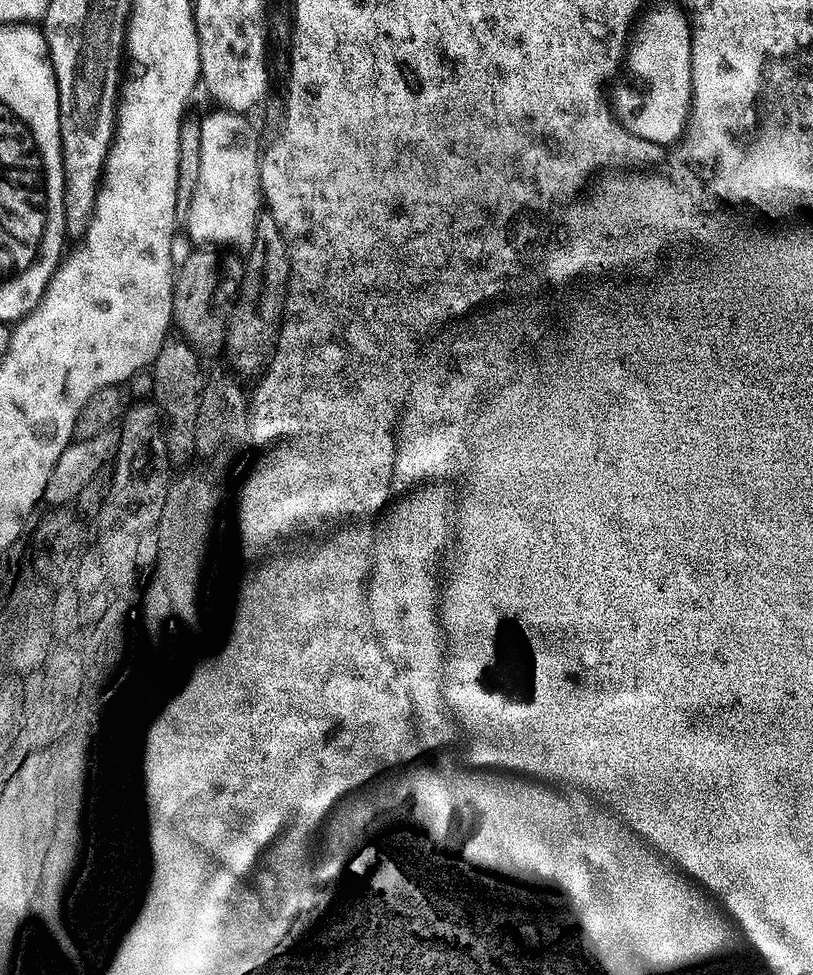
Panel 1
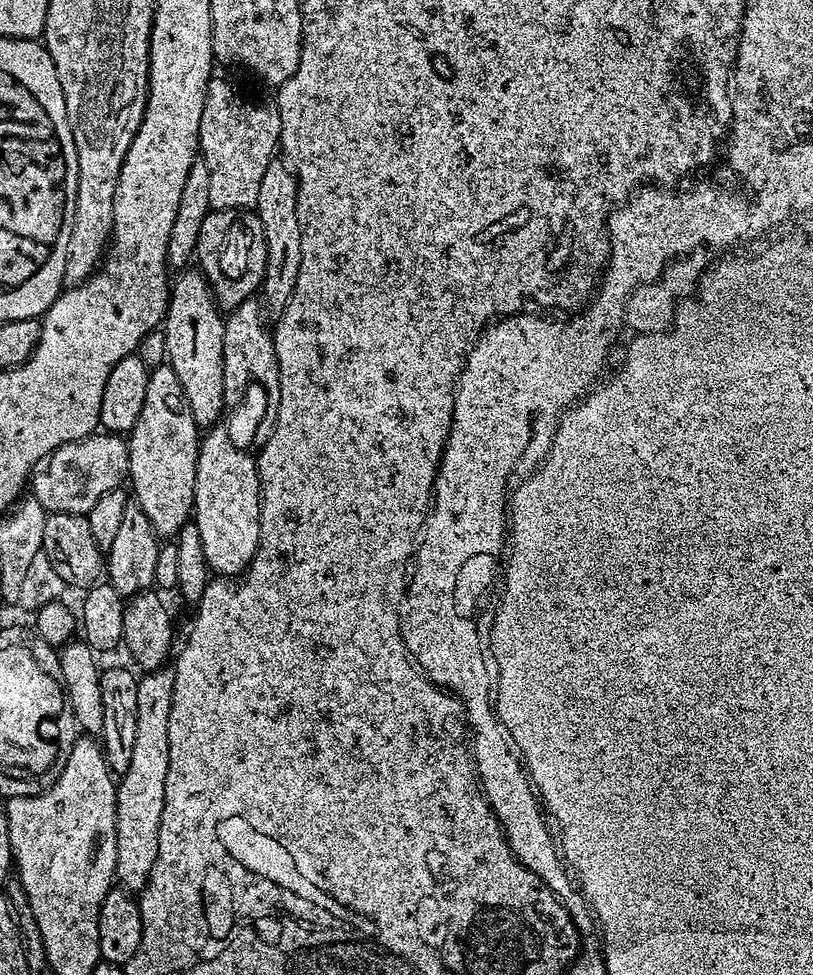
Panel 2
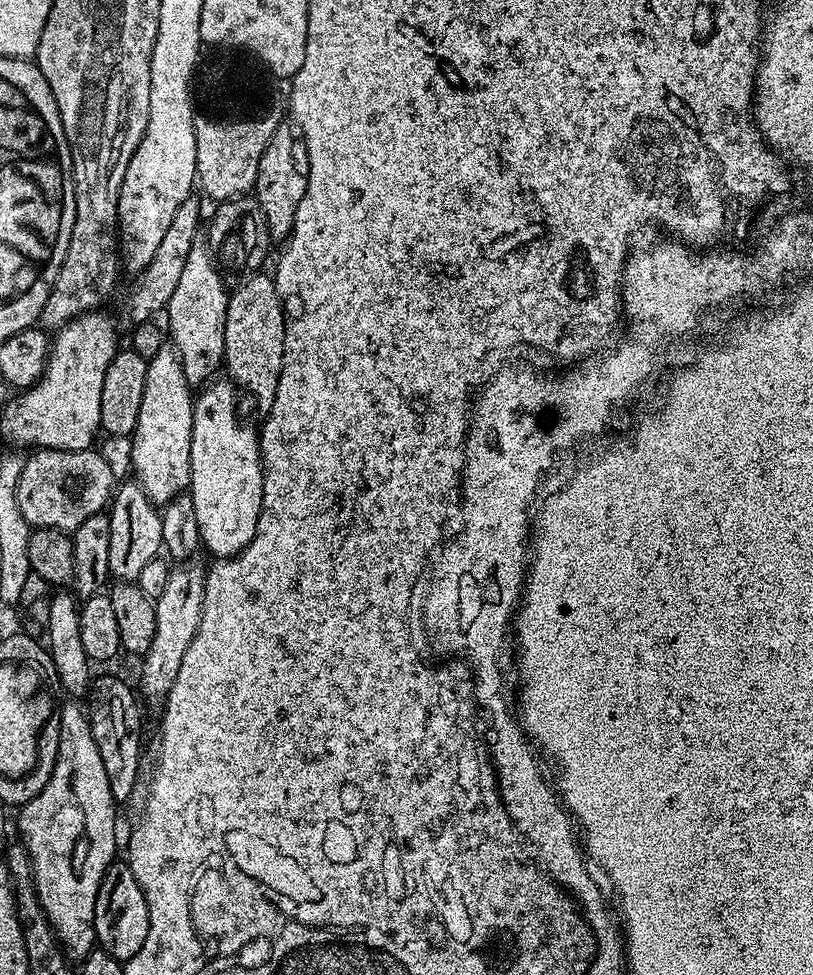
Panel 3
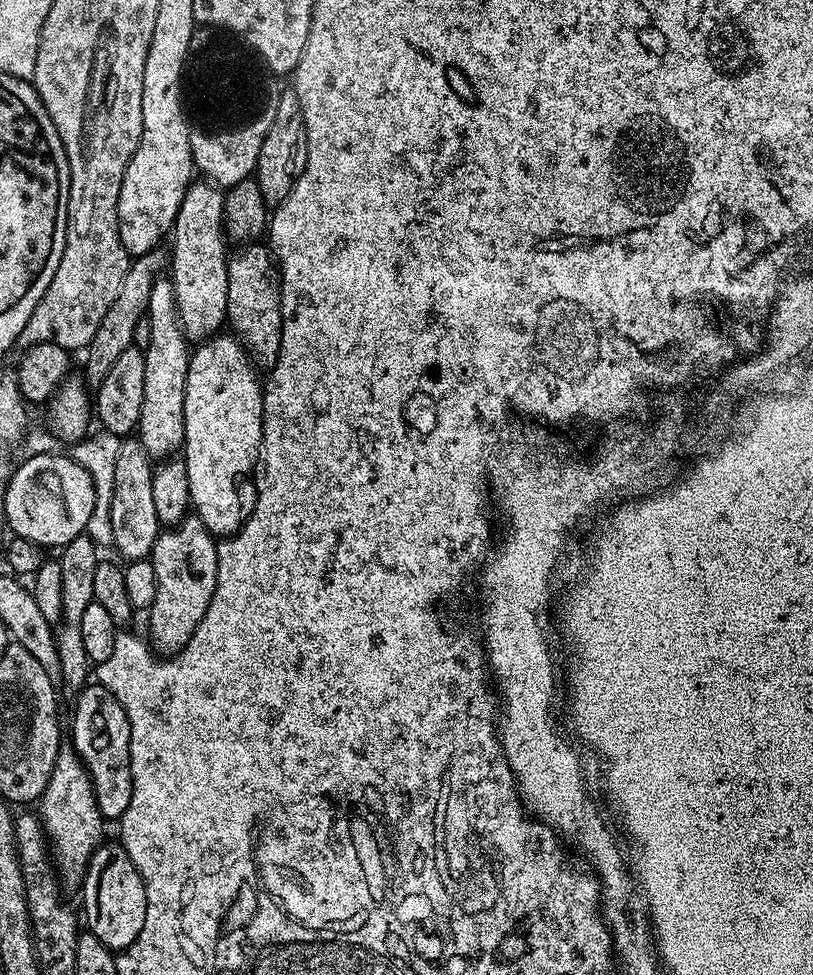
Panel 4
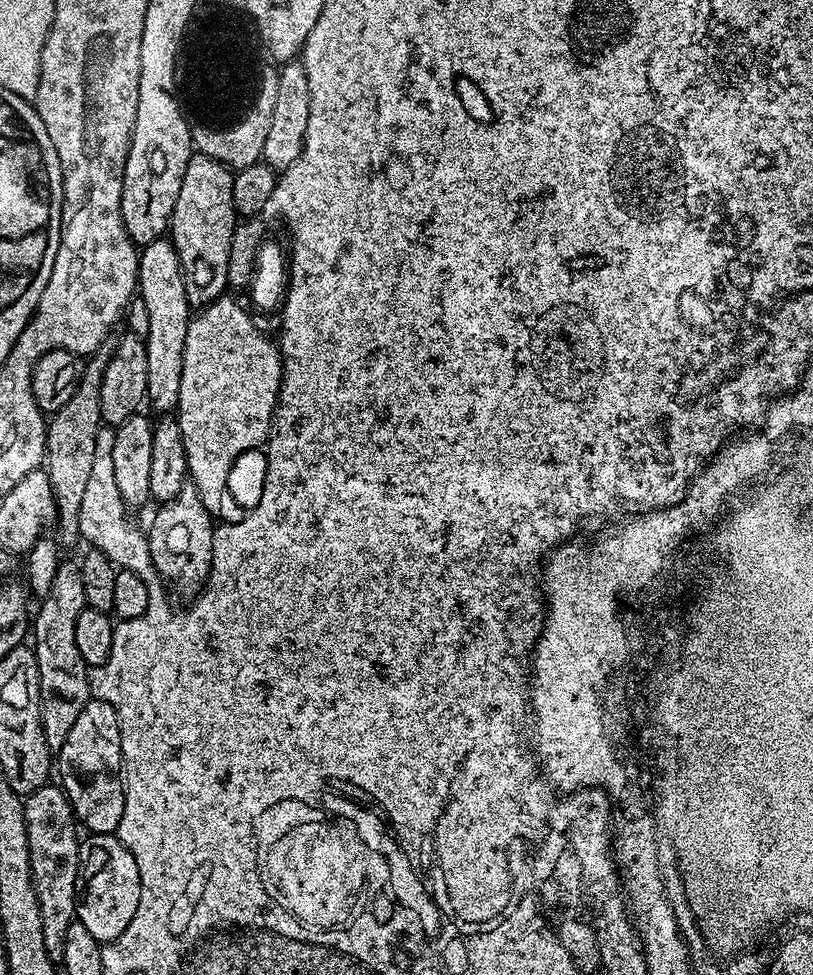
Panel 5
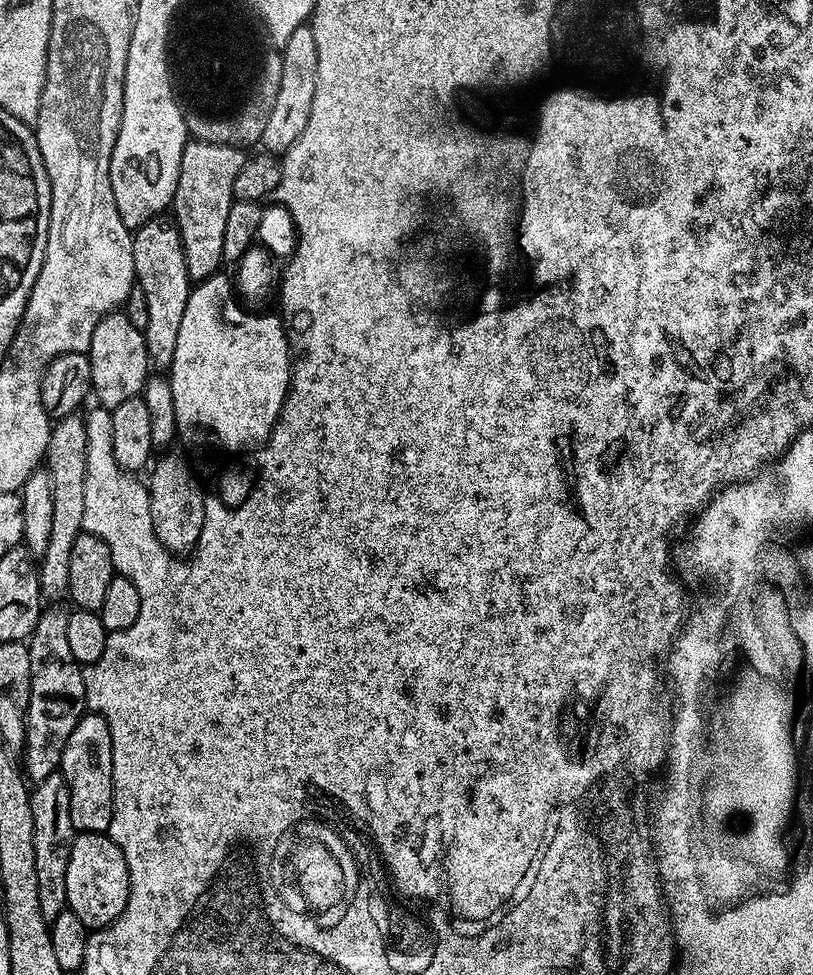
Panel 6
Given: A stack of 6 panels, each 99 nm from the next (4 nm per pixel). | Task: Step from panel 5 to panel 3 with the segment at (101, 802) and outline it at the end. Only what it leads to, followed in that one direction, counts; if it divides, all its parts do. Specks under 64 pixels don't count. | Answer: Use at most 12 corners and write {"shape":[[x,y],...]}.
{"shape":[[95,677],[86,711],[110,794],[131,798],[140,776],[133,685]]}

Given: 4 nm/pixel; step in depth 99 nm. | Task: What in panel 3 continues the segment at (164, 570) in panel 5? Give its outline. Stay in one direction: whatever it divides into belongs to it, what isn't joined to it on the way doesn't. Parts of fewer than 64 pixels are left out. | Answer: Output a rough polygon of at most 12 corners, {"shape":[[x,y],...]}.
{"shape":[[184,562],[155,601],[139,695],[159,709],[202,622],[206,572]]}

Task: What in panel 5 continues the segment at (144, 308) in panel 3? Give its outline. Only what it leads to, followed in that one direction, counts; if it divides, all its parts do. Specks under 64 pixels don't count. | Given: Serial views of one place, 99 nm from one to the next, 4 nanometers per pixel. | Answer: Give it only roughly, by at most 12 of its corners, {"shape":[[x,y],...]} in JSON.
{"shape":[[113,345],[85,363],[78,390],[51,413],[44,447],[61,545],[78,510],[102,427]]}

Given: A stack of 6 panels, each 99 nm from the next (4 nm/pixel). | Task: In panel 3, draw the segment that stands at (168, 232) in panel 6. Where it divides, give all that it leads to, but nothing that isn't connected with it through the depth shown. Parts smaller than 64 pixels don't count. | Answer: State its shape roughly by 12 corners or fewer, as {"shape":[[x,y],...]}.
{"shape":[[171,346],[148,361],[131,471],[154,505],[189,491],[194,392]]}

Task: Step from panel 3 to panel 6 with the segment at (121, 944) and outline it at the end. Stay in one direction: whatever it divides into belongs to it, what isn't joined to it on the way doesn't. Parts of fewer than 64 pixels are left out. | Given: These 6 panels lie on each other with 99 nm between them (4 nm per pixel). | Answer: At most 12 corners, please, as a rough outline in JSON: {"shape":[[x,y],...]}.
{"shape":[[77,835],[67,907],[92,930],[126,910],[132,874],[115,839]]}

